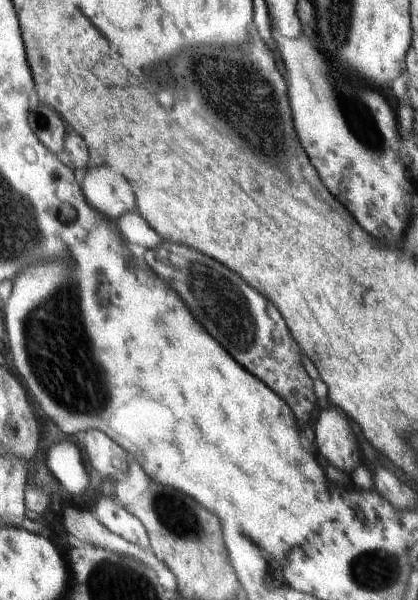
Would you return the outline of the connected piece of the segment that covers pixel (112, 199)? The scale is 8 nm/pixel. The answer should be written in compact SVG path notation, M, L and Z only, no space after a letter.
M105 166L85 170L80 187L87 202L112 223L127 212L137 212L129 182Z

